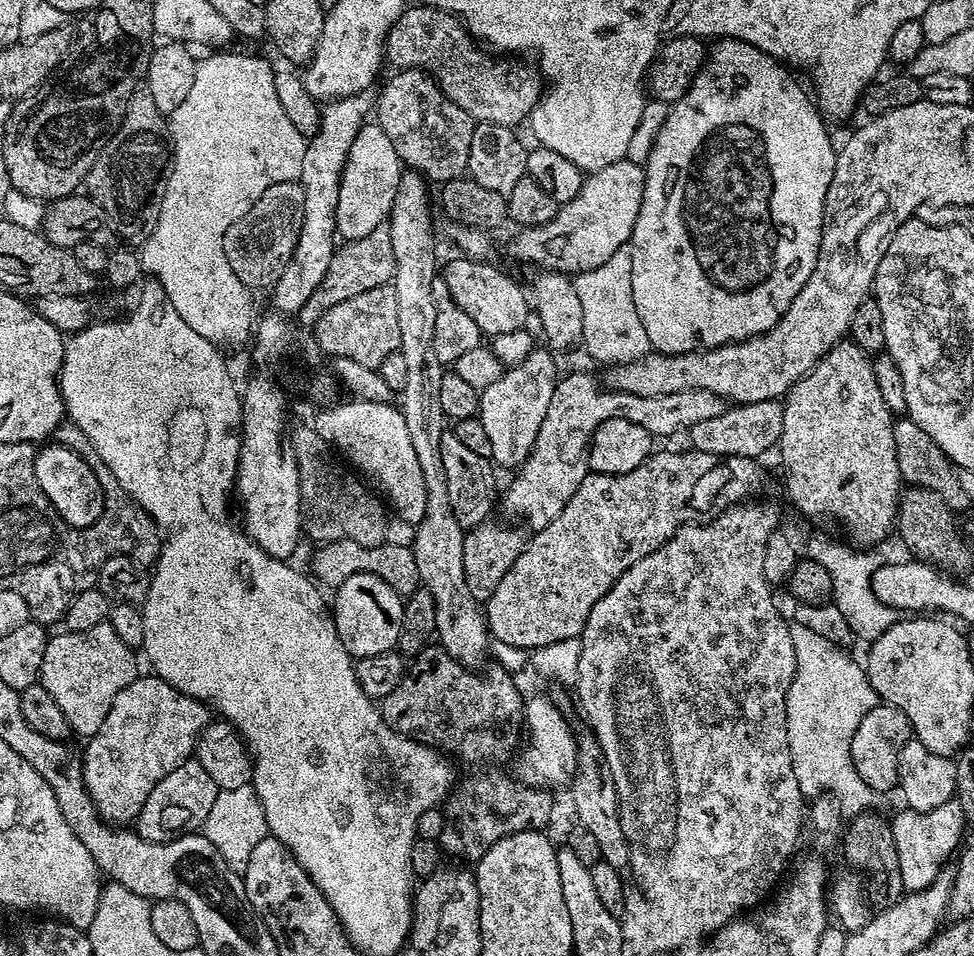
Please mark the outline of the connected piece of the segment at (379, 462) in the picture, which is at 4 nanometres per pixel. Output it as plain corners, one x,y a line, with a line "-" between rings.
348,398
345,401
345,404
337,402
331,406
321,407
317,411
320,413
314,421
316,433
326,443
332,445
333,449
369,485
374,486
375,491
390,505
391,511
397,512
395,515
399,519
412,525
419,524
422,514
426,514
426,478
422,478
422,466
418,466
418,454
414,454
414,445
410,442
410,429
406,426
406,418
395,403
366,402
355,398

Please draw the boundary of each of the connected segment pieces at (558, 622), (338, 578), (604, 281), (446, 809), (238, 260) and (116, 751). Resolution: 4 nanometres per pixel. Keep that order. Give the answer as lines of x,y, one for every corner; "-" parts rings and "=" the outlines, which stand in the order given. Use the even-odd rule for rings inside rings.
695,450
687,451
653,451
648,460
642,462
642,466
638,466
638,470
630,470
630,474
598,474
589,471
588,476
582,478
582,486
578,486
578,490
574,490
574,498
570,498
570,502
566,502
562,514
558,518
554,518
554,522
550,522
546,527
531,533
532,536
525,543
522,554
518,554
514,566
510,566
510,570
506,570
506,578
502,578
502,582
498,582
498,590
494,590
494,594
486,601
486,619
491,639
493,641
501,640
502,643
509,644
512,648
531,650
550,646
550,642
562,642
566,638
579,637
590,618
590,610
594,606
594,602
598,602
598,598
602,598
602,594
606,594
610,590
610,586
614,586
614,582
618,582
618,578
622,578
622,574
626,574
626,570
630,570
630,566
634,566
634,562
642,562
642,558
646,558
646,554
654,554
654,550
658,550
658,546
666,543
685,524
721,516
727,508
735,508
737,504
745,503
751,497
748,495
758,491
764,484
764,472
756,465
759,463
753,457
719,456
=
330,540
321,543
317,548
320,549
312,556
313,573
311,572
311,575
321,585
329,584
329,589
336,589
339,584
346,582
346,578
354,578
354,574
374,574
382,578
382,582
389,584
401,598
406,598
411,592
421,587
418,562
414,558
411,547
385,542
371,548
358,546
358,542
349,540
=
631,243
614,250
614,255
602,262
602,266
575,273
572,285
574,290
578,290
578,302
582,302
582,348
588,351
590,359
603,366
629,364
653,351
650,338
646,338
642,318
638,318
638,310
634,306
=
476,772
457,783
442,805
446,827
439,845
445,853
457,856
457,861
475,862
502,838
515,832
538,832
547,829
552,816
551,791
535,788
500,772
=
278,182
230,226
224,235
224,257
230,262
230,270
238,274
247,288
253,290
271,289
276,279
286,270
286,262
294,254
294,246
298,246
298,234
302,226
302,206
304,191
299,182
=
155,674
137,675
126,690
122,690
114,698
110,706
110,714
106,714
106,722
102,722
98,734
87,737
85,748
82,748
82,778
86,790
96,807
96,814
101,820
113,826
128,826
146,806
146,798
150,798
150,790
170,774
182,762
193,759
196,740
200,732
210,723
210,709
201,700
182,694
174,686
161,680

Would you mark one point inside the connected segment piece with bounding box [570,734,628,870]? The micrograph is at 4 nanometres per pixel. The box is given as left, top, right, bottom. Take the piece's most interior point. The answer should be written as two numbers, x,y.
594,799

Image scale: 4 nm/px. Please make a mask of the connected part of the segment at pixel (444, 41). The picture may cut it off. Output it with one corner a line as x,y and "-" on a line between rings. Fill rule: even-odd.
405,7
386,38
384,54
387,63
393,64
393,69
419,68
421,72
427,72
444,91
446,98
450,98
450,102
466,110
466,114
470,114
473,120
481,124
517,126
516,124
522,123
523,120
525,123
542,99
542,77
533,65
531,68
530,65
520,61
523,59
501,58
485,50
476,37
464,27
464,21
460,17
443,12
441,8

